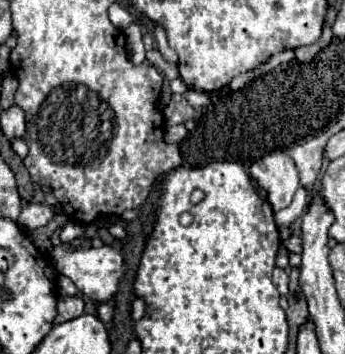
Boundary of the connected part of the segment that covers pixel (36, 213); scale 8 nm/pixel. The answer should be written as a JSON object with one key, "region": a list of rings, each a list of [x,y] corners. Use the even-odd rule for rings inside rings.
{"region":[[[29,203],[23,207],[17,225],[23,227],[25,231],[33,231],[39,227],[45,227],[49,221],[53,221],[53,211],[49,205],[37,205],[37,203]]]}

